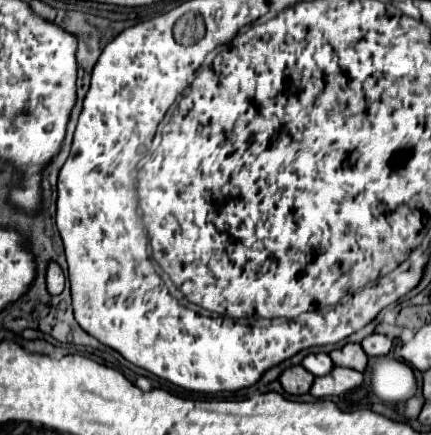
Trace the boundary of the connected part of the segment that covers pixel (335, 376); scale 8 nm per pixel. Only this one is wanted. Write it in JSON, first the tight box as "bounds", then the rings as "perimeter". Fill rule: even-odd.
{"bounds":[311,367,363,399],"perimeter":[[[335,367],[329,375],[315,379],[315,383],[311,387],[311,395],[317,399],[341,395],[345,391],[359,387],[361,383],[363,383],[363,373],[353,371],[353,369],[345,369],[345,367]]]}

